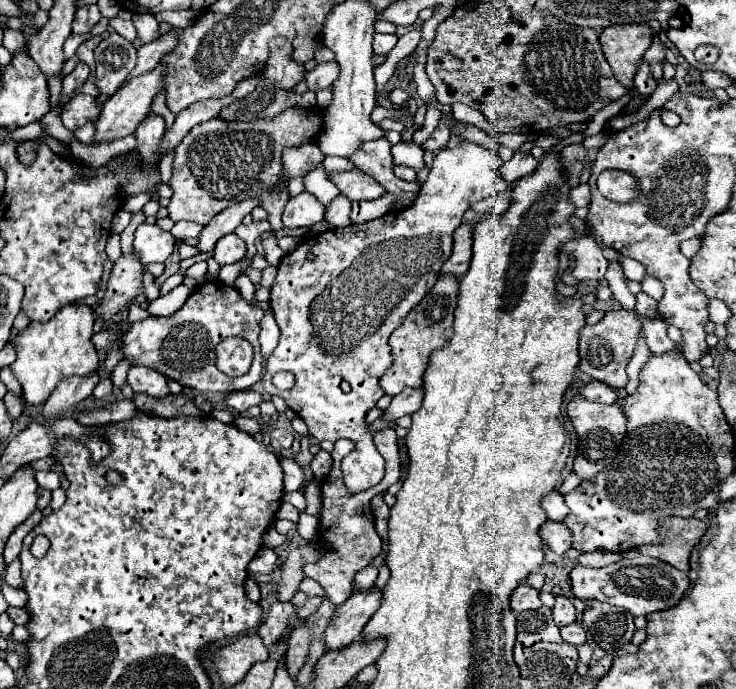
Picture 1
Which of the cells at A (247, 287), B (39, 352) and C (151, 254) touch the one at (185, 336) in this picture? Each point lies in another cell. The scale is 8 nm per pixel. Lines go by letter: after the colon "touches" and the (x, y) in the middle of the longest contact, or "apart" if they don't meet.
A: touches (247, 300)
B: touches (92, 342)
C: apart

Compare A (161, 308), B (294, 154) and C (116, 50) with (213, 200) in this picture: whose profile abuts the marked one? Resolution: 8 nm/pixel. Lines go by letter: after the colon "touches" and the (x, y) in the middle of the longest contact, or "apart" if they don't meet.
A: apart
B: touches (291, 147)
C: apart

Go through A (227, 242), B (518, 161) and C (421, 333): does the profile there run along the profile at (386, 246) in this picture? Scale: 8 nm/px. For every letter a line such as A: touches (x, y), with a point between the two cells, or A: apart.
A: apart
B: touches (502, 174)
C: touches (394, 331)

